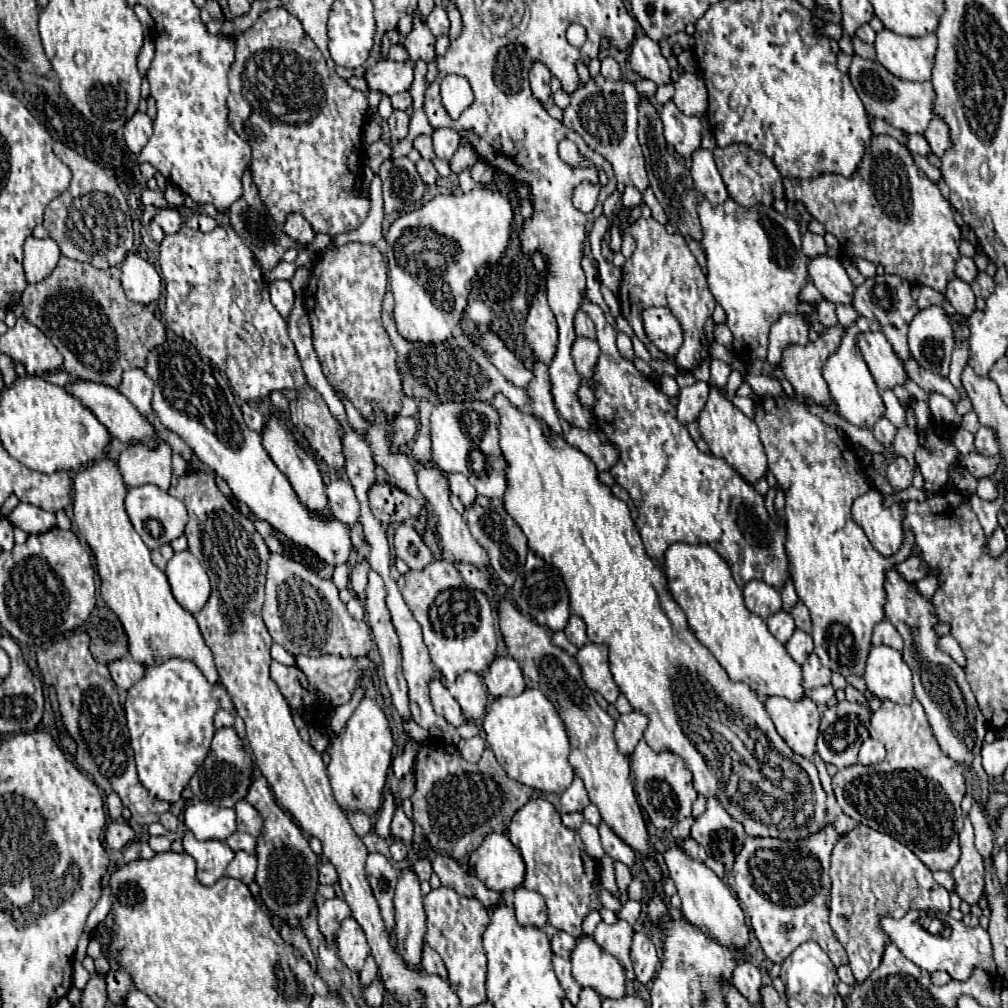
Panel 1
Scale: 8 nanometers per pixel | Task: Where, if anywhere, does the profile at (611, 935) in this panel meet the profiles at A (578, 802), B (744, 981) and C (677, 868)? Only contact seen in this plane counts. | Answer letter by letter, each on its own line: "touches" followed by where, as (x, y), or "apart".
A: apart
B: apart
C: apart

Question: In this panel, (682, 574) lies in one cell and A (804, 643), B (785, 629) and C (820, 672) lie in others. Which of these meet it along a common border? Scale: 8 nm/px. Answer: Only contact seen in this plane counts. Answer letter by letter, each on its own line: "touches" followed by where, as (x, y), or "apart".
A: touches (791, 656)
B: touches (771, 633)
C: touches (801, 680)

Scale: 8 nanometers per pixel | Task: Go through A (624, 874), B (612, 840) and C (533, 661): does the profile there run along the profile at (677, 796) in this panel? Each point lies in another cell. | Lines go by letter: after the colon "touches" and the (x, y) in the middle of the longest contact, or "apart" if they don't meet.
A: apart
B: apart
C: touches (634, 786)

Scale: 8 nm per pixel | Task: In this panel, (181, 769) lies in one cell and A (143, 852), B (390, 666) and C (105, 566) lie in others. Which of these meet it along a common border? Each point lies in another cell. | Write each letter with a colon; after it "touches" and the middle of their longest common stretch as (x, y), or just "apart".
A: apart
B: apart
C: touches (191, 662)

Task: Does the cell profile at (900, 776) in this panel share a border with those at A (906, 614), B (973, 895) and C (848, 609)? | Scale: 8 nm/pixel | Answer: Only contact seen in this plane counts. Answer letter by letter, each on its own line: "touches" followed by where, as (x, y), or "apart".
A: touches (935, 736)
B: touches (960, 831)
C: apart

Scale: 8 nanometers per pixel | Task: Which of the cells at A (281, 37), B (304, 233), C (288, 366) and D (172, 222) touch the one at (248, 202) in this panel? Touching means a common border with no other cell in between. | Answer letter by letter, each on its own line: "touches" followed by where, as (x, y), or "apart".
A: touches (261, 198)
B: touches (287, 235)
C: touches (242, 240)
D: apart

